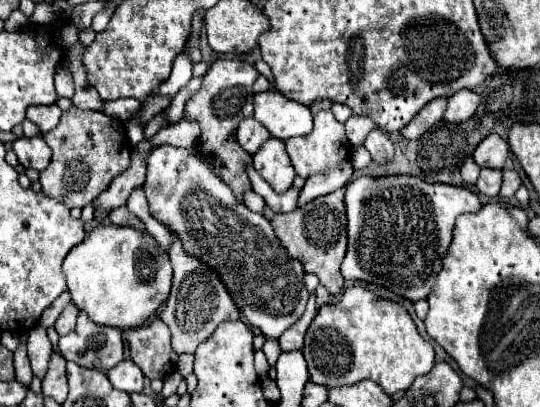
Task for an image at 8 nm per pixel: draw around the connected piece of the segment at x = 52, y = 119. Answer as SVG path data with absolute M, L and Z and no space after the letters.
M57 104L51 106L31 106L27 108L27 118L39 126L39 132L45 134L49 130L53 130L61 118L61 110Z

